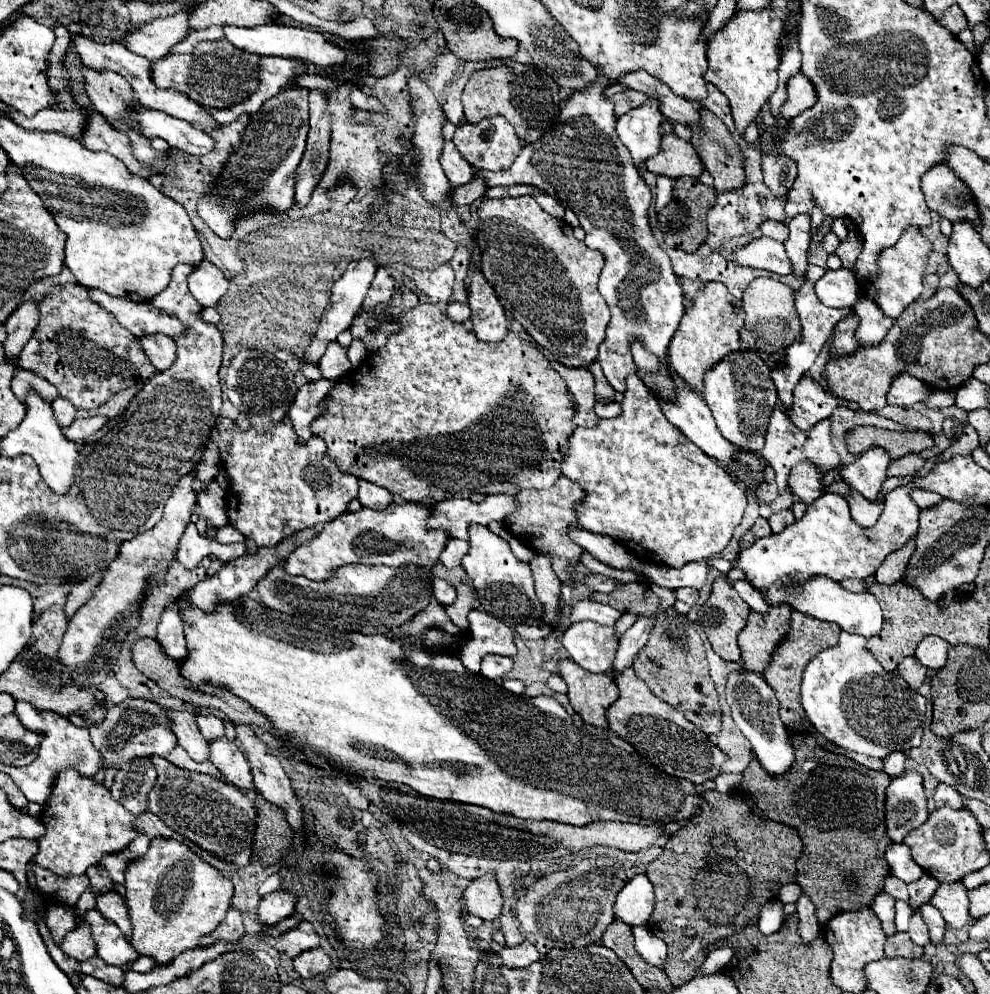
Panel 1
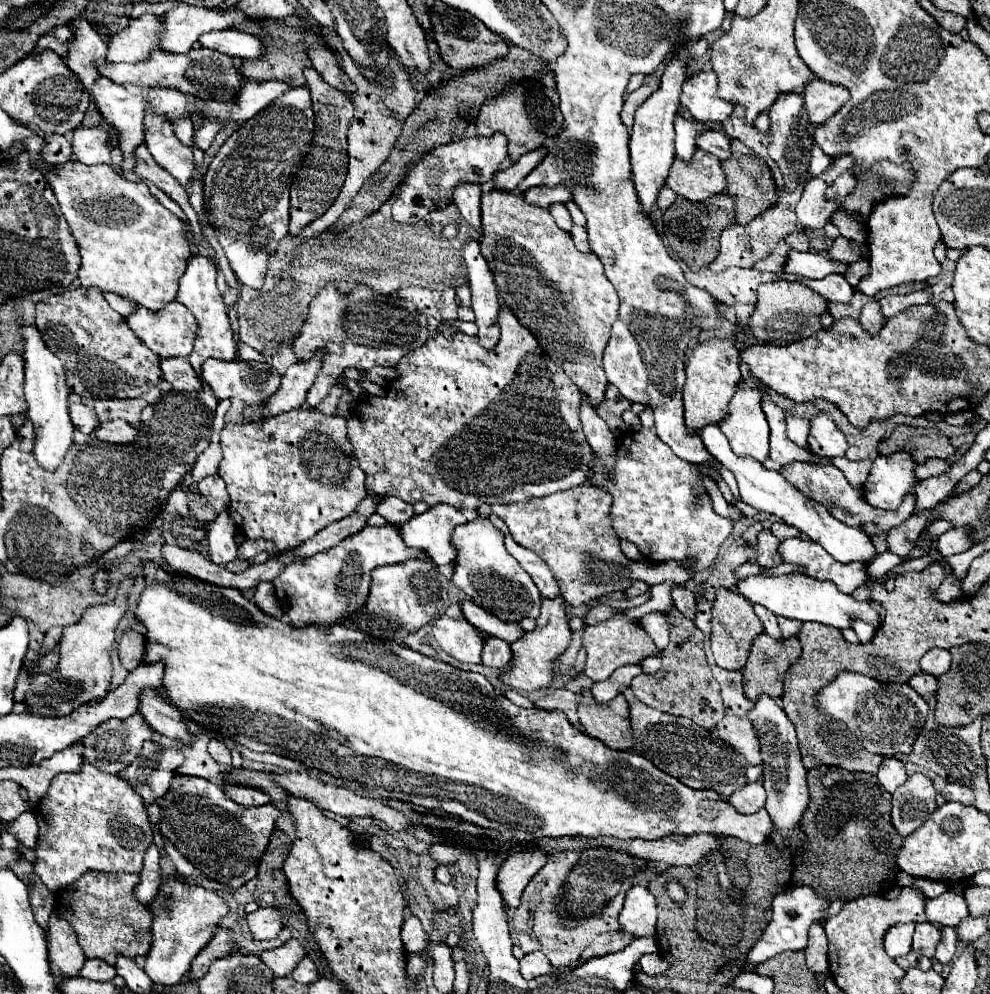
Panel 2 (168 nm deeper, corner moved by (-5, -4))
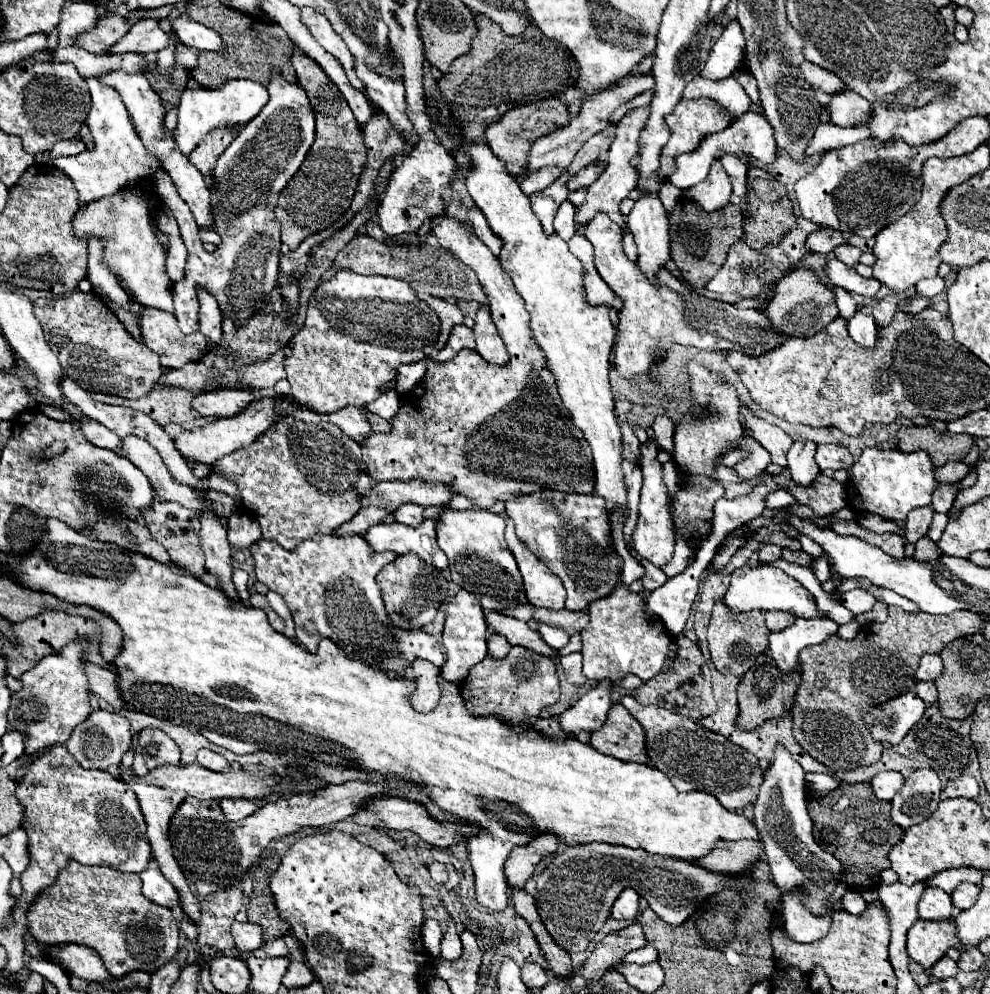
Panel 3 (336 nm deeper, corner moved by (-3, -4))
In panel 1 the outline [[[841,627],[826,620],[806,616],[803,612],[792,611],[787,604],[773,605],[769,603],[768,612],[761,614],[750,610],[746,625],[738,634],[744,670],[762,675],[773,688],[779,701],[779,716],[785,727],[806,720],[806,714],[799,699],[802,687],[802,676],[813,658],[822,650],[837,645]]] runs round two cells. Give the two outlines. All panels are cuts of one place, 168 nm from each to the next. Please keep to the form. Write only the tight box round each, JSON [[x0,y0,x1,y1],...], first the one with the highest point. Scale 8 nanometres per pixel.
[[738,603,792,675],[762,611,841,728]]

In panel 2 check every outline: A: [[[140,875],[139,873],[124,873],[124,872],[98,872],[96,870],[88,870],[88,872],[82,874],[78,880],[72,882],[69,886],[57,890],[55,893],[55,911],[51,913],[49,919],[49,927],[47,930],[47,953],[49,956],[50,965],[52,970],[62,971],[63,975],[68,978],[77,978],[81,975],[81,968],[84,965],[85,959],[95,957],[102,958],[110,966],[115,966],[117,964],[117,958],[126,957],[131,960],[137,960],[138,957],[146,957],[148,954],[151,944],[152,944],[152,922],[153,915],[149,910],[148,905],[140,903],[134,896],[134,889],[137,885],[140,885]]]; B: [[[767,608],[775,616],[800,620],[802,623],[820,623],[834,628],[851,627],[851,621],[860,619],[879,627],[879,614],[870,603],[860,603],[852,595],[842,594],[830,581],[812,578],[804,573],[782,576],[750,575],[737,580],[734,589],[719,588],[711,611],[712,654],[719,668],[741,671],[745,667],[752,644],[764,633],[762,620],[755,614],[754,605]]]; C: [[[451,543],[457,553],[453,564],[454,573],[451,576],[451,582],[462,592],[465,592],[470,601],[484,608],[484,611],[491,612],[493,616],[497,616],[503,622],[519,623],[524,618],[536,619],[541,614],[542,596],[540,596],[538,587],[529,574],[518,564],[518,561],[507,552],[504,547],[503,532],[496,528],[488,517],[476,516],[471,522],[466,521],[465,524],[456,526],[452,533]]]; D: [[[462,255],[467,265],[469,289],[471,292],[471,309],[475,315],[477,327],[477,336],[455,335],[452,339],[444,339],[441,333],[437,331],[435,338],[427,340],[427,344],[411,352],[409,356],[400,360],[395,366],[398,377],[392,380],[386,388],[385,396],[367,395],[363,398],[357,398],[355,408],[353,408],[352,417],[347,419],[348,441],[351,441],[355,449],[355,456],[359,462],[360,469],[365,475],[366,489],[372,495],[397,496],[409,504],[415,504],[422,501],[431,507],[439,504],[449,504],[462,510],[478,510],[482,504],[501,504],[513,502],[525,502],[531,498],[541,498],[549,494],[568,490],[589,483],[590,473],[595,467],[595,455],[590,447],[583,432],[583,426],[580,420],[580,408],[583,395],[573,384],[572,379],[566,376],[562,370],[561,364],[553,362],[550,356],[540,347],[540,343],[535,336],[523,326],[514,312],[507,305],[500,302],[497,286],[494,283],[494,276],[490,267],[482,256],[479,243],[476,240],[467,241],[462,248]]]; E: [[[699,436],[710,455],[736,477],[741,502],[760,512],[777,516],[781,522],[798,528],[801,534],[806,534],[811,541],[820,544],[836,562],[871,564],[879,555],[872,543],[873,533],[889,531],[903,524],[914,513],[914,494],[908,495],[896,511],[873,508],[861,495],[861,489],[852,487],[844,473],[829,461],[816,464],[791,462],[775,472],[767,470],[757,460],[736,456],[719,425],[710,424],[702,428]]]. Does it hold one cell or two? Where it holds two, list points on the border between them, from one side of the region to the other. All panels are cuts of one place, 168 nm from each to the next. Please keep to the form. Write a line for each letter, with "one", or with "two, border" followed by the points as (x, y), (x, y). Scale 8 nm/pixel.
A: two, border (55, 910), (71, 927), (76, 936), (77, 944), (83, 951), (85, 958)
B: two, border (733, 589), (743, 597), (753, 605)
C: one
D: two, border (501, 302), (497, 311), (500, 336), (496, 345), (488, 349), (477, 340), (477, 336)
E: two, border (779, 471), (800, 491), (820, 503), (833, 517), (859, 527), (870, 538)

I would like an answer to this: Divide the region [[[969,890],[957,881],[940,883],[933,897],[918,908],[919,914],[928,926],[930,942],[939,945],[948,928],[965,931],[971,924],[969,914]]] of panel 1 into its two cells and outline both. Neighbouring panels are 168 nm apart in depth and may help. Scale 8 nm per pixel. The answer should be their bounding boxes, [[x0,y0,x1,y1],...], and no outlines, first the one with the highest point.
[[928,881,971,931],[918,901,948,945]]

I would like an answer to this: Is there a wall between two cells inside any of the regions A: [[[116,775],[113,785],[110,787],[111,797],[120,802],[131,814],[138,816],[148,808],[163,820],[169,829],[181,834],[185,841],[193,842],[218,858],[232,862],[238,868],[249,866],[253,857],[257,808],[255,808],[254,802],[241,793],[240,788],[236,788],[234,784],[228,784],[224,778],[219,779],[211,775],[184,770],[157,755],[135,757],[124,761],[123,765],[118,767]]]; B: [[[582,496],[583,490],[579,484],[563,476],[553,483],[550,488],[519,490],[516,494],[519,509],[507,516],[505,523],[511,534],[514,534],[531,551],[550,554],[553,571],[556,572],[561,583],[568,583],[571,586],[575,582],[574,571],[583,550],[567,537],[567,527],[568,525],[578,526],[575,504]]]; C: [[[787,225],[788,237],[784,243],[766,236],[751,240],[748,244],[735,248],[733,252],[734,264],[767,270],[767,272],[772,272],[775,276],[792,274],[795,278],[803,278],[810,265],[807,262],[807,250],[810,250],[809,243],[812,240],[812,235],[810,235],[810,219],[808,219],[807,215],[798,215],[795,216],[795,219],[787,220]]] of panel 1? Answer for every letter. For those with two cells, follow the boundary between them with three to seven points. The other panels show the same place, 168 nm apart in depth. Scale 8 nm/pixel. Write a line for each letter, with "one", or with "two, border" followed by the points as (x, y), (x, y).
A: two, border (148, 757), (156, 772), (156, 780), (147, 795), (148, 807)
B: one
C: two, border (784, 243), (783, 247), (790, 261), (792, 273)

